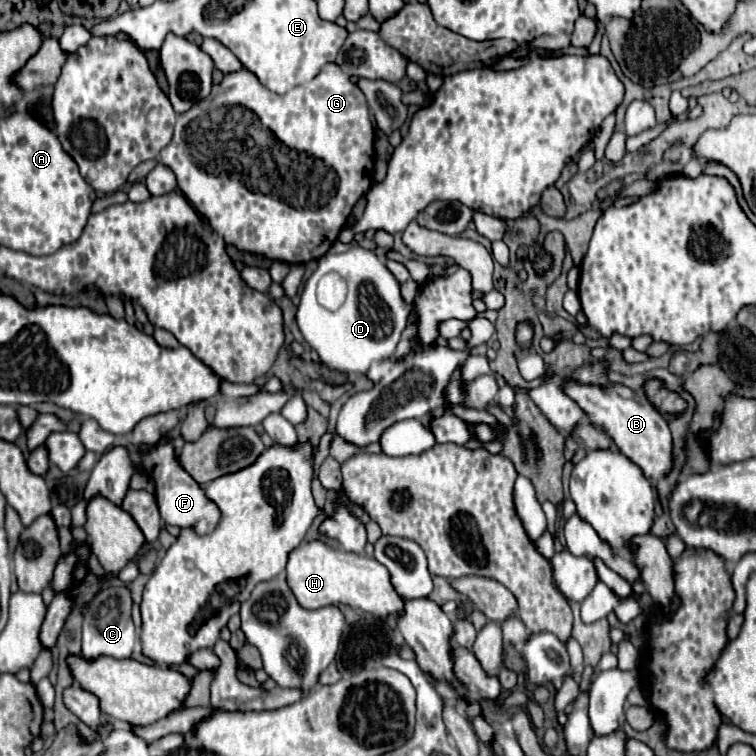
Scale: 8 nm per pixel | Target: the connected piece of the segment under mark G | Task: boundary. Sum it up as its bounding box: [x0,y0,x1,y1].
[161,64,375,264]

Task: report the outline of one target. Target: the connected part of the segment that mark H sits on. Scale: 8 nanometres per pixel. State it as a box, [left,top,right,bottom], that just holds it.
[285,540,405,618]

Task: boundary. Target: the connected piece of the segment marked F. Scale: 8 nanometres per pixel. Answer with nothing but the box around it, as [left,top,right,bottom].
[141,438,219,534]

